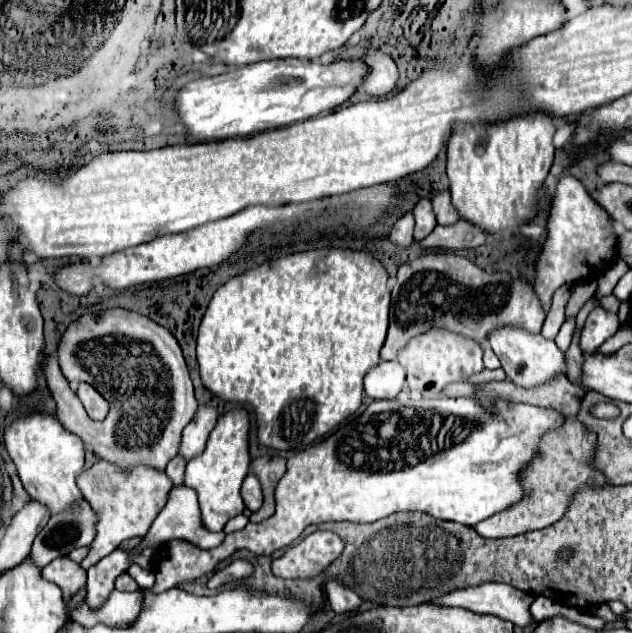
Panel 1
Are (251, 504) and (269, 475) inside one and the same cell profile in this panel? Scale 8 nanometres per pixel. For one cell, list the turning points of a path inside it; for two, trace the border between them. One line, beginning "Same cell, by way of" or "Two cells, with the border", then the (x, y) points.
Two cells, with the border (250, 472), (254, 473), (259, 478), (259, 481), (262, 485), (263, 504), (260, 509)

